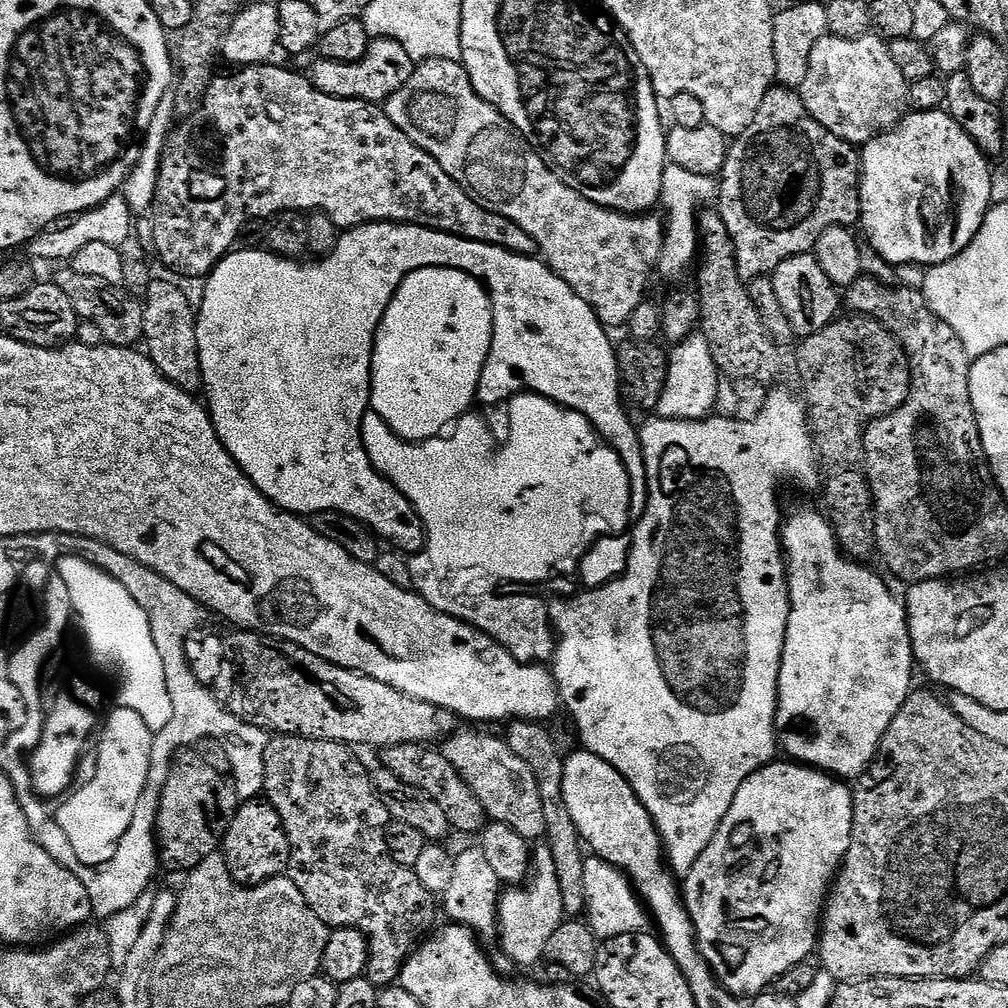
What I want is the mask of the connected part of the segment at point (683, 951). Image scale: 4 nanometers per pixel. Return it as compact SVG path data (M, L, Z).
M579 751L564 760L564 774L560 777L558 789L558 795L564 799L564 808L572 819L571 827L585 845L588 843L596 851L593 853L599 859L620 869L628 877L654 924L657 924L658 934L667 936L668 953L686 978L692 997L697 1002L722 999L724 992L712 977L711 966L704 961L705 953L693 946L692 928L676 904L675 888L671 883L673 873L666 867L665 851L653 817L617 768L593 752Z

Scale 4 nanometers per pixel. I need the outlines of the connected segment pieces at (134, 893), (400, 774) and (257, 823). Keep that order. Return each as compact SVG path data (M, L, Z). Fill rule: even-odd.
M154 802L154 805L146 804L146 810L138 816L136 828L132 828L132 833L128 835L126 842L122 843L120 850L114 852L114 858L108 857L110 872L106 870L106 878L94 876L94 882L85 882L84 888L88 892L88 899L92 901L92 911L97 917L100 915L100 918L107 918L118 914L119 911L126 910L128 906L134 905L138 896L153 883L152 875L158 872L158 849L154 839L154 829L156 807L159 804L160 802ZM110 859L114 862L110 862Z
M423 743L394 745L392 748L383 749L382 764L390 774L394 774L402 782L421 788L440 807L442 814L446 814L449 825L455 831L457 828L460 832L479 833L486 823L482 802L475 797L473 790L459 776L458 770L446 759L443 751L431 750L431 747Z
M245 801L236 814L232 816L228 825L228 832L224 839L225 864L229 868L232 879L244 887L256 887L259 884L274 880L274 876L285 869L288 851L288 838L284 832L278 832L280 815L267 801ZM244 844L248 848L241 852L236 846Z

